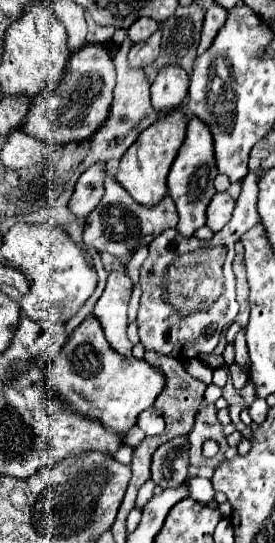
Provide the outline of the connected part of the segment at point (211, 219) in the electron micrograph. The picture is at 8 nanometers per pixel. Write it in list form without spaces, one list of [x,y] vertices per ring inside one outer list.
[[[216,193],[206,209],[206,227],[220,231],[232,217],[236,201],[228,193]]]

